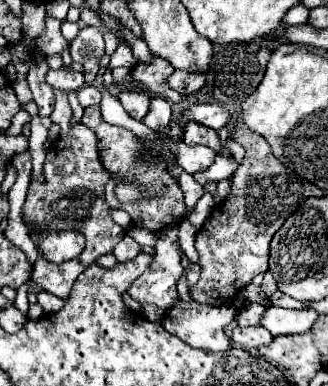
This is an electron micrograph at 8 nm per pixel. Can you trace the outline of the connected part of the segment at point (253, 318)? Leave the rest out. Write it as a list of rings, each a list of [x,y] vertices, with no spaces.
[[[248,303],[242,311],[240,311],[240,317],[238,317],[238,325],[240,327],[250,327],[250,325],[258,325],[260,323],[260,317],[264,313],[266,307],[258,305],[258,303]]]

